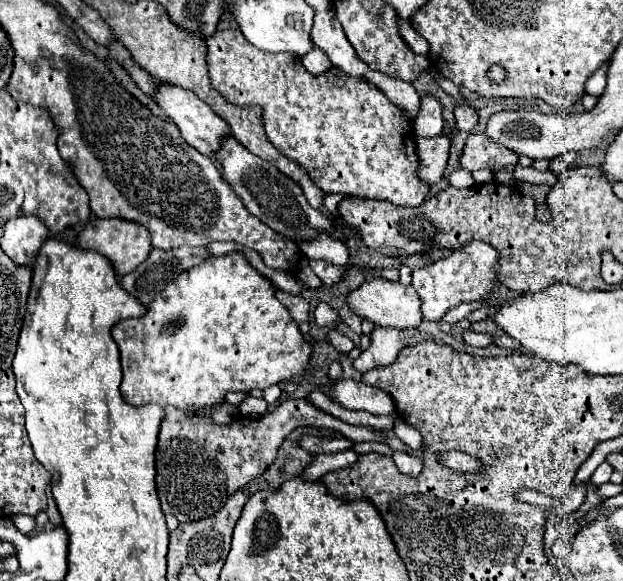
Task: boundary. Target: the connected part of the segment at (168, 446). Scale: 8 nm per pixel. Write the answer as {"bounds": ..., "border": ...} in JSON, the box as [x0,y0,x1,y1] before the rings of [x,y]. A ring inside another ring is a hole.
{"bounds":[156,398,386,522],"border":[[[296,398],[282,402],[274,412],[260,418],[238,416],[228,426],[218,426],[210,418],[186,418],[178,408],[164,406],[164,422],[156,446],[156,490],[162,512],[174,514],[178,522],[194,522],[212,516],[238,488],[260,476],[276,460],[280,444],[298,426],[330,428],[354,442],[386,440],[382,430],[344,424],[312,406],[312,402]]]}

